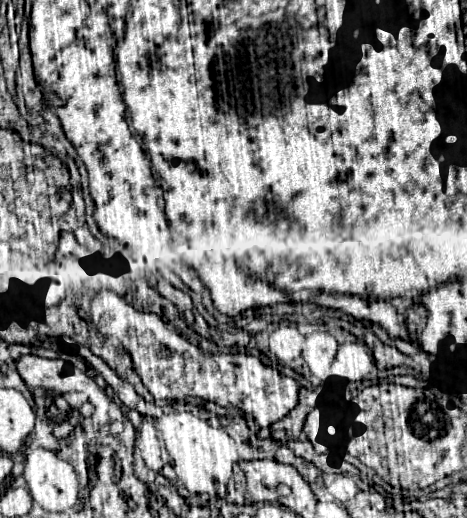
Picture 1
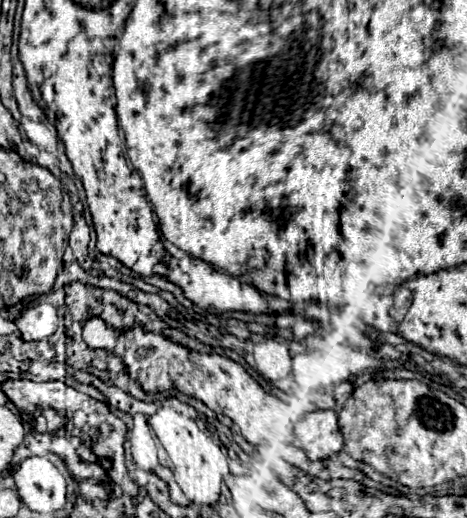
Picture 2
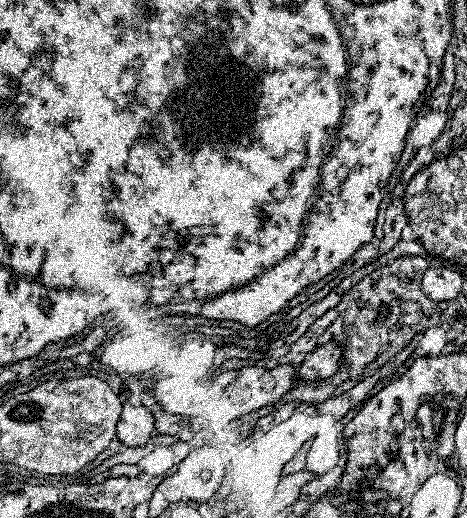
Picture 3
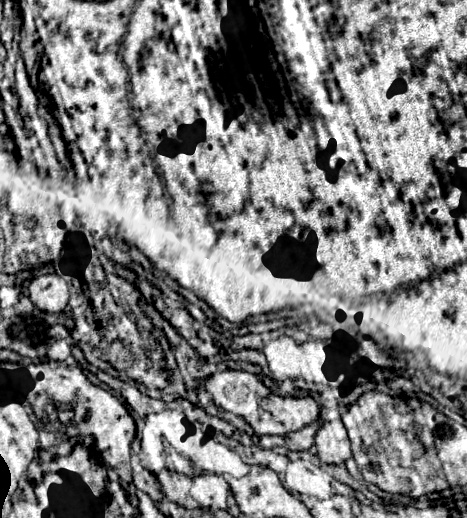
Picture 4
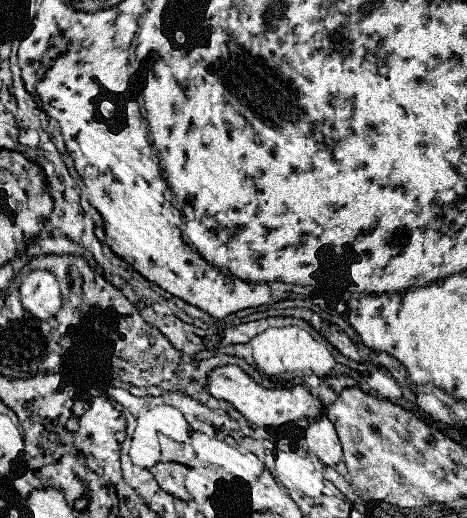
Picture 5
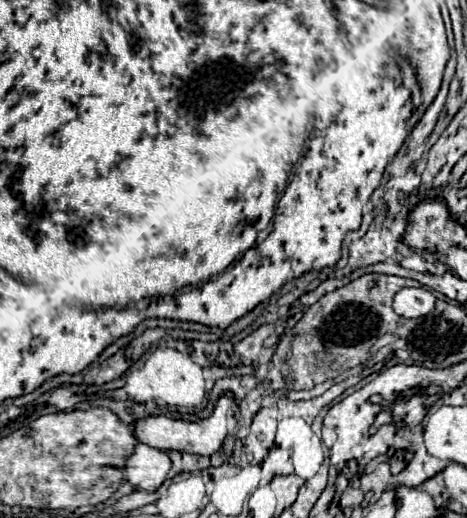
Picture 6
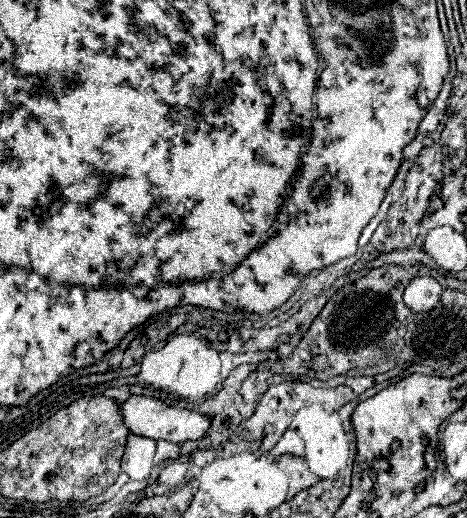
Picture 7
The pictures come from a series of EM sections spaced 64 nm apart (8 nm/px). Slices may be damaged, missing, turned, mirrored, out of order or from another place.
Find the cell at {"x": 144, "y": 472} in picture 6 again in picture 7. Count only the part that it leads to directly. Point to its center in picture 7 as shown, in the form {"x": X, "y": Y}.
{"x": 135, "y": 461}

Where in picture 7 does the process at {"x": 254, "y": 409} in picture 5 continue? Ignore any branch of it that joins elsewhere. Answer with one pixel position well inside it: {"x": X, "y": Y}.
{"x": 150, "y": 418}

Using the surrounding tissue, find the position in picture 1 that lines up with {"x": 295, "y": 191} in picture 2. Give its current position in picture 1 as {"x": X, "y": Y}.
{"x": 296, "y": 197}

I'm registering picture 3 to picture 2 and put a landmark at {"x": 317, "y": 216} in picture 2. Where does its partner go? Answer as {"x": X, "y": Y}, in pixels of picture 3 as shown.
{"x": 141, "y": 238}

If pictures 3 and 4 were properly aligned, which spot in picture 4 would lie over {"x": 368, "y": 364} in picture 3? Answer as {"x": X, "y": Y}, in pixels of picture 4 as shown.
{"x": 121, "y": 369}

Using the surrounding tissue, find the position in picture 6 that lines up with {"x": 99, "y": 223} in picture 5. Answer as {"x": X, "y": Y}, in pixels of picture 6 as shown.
{"x": 348, "y": 239}

